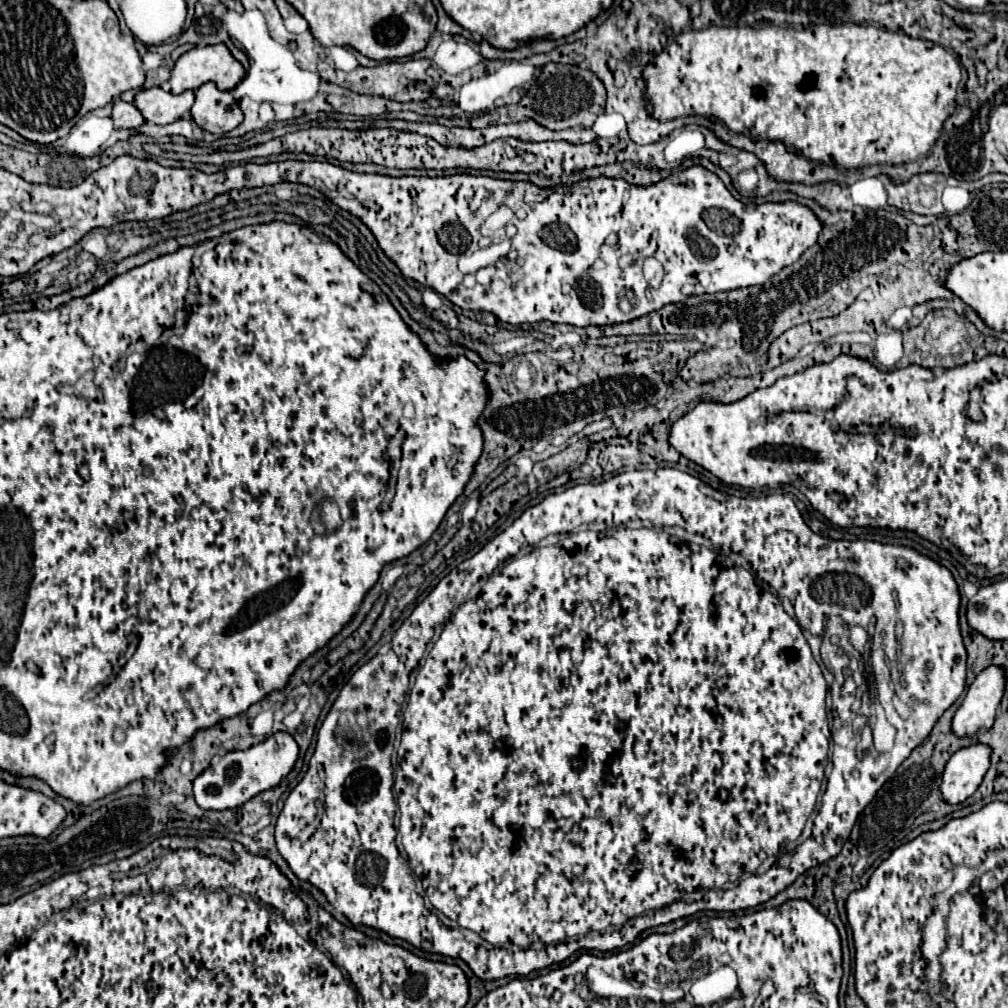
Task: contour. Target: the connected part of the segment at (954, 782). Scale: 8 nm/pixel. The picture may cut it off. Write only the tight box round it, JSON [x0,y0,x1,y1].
[940,742,992,804]

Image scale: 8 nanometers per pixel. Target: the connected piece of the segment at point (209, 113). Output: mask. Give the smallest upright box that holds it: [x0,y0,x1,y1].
[192,82,244,136]

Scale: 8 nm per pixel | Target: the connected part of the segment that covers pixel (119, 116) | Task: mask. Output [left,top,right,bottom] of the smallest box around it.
[112,102,144,128]

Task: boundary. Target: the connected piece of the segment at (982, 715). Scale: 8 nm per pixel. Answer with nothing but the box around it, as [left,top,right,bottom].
[952,666,1006,736]

